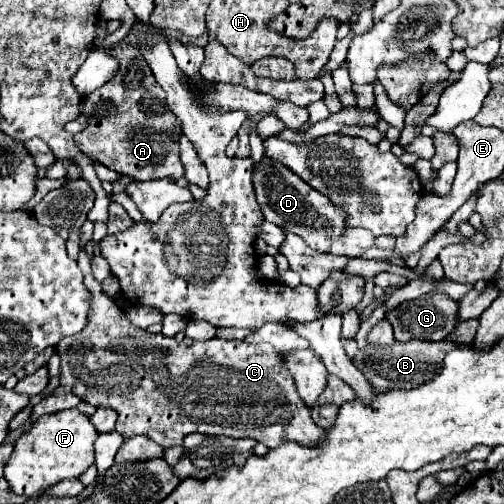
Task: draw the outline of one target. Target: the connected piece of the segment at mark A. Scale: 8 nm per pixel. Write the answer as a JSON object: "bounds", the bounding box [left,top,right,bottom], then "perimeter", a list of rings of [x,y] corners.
{"bounds":[73,42,185,182],"perimeter":[[[119,42],[107,52],[119,60],[121,68],[113,80],[81,100],[81,112],[89,124],[73,136],[75,146],[95,162],[127,174],[133,180],[167,178],[173,182],[181,178],[185,174],[179,158],[179,138],[183,130],[175,128],[177,118],[167,110],[165,90],[155,82],[151,68],[135,46]]]}

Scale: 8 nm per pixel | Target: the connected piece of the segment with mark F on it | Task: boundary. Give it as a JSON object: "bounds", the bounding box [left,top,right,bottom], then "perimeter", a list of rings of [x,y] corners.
{"bounds":[5,408,99,498],"perimeter":[[[77,408],[41,416],[27,432],[17,438],[15,450],[5,466],[5,480],[9,482],[11,492],[35,498],[57,482],[81,476],[95,462],[93,444],[97,436],[99,432],[89,422],[89,416],[81,414]]]}

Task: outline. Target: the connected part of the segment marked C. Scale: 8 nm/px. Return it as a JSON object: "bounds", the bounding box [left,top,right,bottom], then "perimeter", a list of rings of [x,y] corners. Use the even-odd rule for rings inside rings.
{"bounds":[51,250,327,448],"perimeter":[[[85,250],[79,252],[79,268],[85,276],[85,286],[89,288],[89,292],[93,294],[91,298],[91,314],[89,314],[89,324],[75,336],[67,336],[59,342],[59,358],[61,358],[61,384],[51,392],[51,394],[59,394],[61,390],[63,392],[73,392],[75,396],[79,396],[83,402],[87,404],[97,404],[97,406],[109,406],[113,408],[119,418],[117,418],[117,432],[127,440],[127,438],[133,438],[133,436],[147,436],[151,438],[153,442],[157,442],[159,446],[163,448],[171,448],[171,446],[183,446],[183,438],[187,434],[193,434],[193,432],[199,432],[199,434],[207,434],[207,436],[229,436],[229,438],[255,438],[259,440],[261,444],[265,446],[275,446],[279,444],[279,438],[281,442],[299,442],[301,446],[319,446],[319,442],[323,442],[323,438],[327,438],[327,432],[319,426],[315,426],[311,414],[309,414],[309,408],[303,406],[303,400],[299,398],[297,390],[295,390],[295,380],[291,378],[291,374],[287,374],[287,370],[283,370],[283,358],[281,354],[271,346],[271,344],[249,344],[245,340],[221,340],[221,338],[213,338],[213,340],[207,340],[207,342],[191,342],[191,344],[185,344],[185,342],[177,342],[175,338],[167,338],[163,334],[151,334],[143,328],[137,328],[133,326],[125,312],[111,300],[105,296],[101,284],[93,278],[91,274],[91,260],[89,256],[85,254]],[[271,426],[275,430],[275,436],[269,434],[269,438],[263,438],[263,430]]]}

